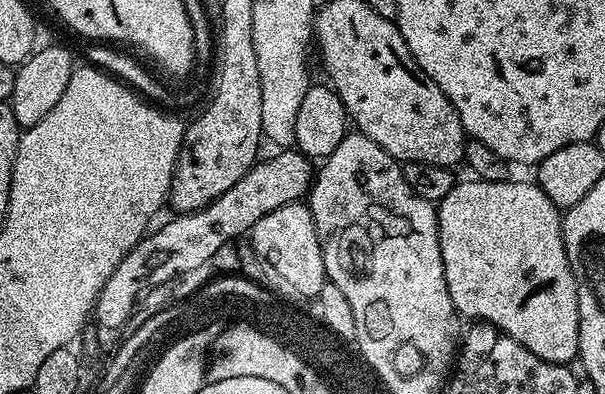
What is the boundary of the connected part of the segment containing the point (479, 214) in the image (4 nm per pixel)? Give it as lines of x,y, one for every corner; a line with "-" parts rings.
456,181
455,187
437,204
441,260
443,261
443,271
449,288
449,296
453,300
455,311
464,319
471,318
467,320
478,320
480,323
490,324
496,326
499,330
504,330
510,338
517,340
525,348
529,348
529,352
533,352
533,356
541,356
541,360
560,364
574,363
579,356
579,297
577,296
575,274
572,272
567,259
567,249
563,239
563,220
559,207
553,204
553,200
549,200
549,196
545,196
545,192
534,181
470,181

